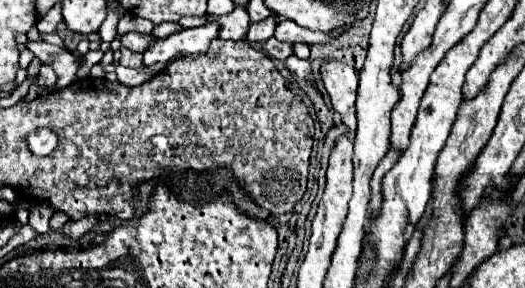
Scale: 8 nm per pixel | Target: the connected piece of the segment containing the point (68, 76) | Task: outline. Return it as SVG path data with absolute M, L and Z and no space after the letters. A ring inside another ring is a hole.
M27 40L27 50L31 50L39 60L41 64L49 64L53 66L53 70L57 72L59 80L55 84L57 90L69 86L75 78L77 78L77 68L79 68L79 58L73 56L71 52L59 48L59 46L53 46L53 44L47 44L43 40Z

